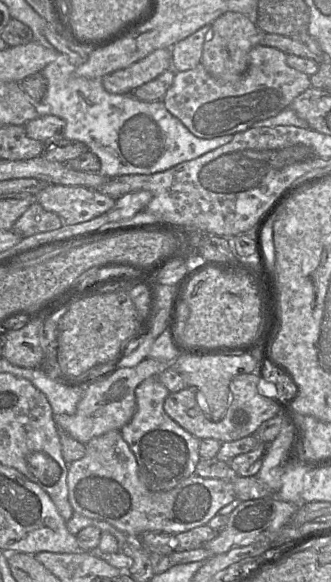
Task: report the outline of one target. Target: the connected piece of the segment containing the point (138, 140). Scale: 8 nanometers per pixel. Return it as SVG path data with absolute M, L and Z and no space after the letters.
M65 54L58 55L57 59L51 63L49 63L43 70L42 74L47 80L47 92L44 97L45 108L48 112L53 115L56 115L66 122L66 130L64 133L64 137L72 140L77 140L85 143L89 150L95 153L101 161L101 168L99 173L102 175L106 175L109 177L115 177L120 175L129 175L129 174L154 174L158 172L166 171L182 162L190 161L196 159L205 153L212 151L224 144L229 143L233 139L233 135L223 135L215 138L204 139L195 136L189 129L174 115L172 115L166 108L163 101L157 100L153 102L145 102L135 98L132 93L125 94L115 94L109 93L104 88L101 79L87 79L84 77L79 77L75 73L76 66L71 64L68 56Z

